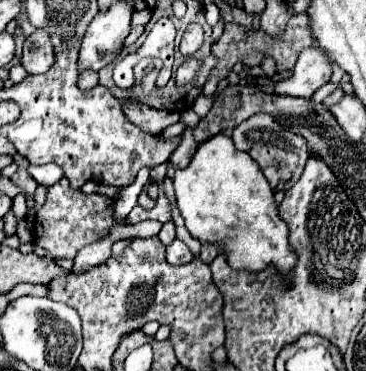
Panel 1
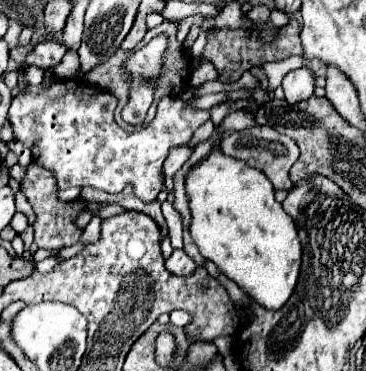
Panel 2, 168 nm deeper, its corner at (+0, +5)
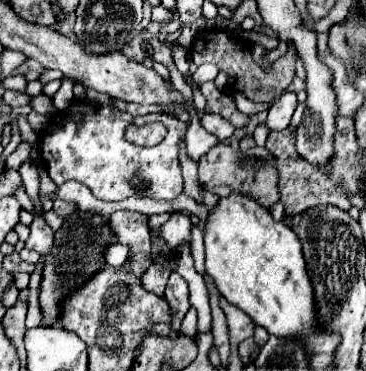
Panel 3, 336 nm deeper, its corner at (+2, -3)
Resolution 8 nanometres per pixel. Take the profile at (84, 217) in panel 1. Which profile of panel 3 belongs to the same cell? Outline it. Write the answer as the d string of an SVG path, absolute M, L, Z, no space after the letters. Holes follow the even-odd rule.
M35 216L33 224L31 224L31 234L25 242L25 248L35 250L43 256L51 250L51 244L53 244L53 230L47 226L43 216Z

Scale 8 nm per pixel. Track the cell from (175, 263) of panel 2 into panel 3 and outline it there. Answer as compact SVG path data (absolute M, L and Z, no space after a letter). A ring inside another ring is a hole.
M171 272L171 276L169 276L165 300L171 308L171 330L181 334L181 322L183 322L183 316L187 314L187 310L191 308L191 304L189 304L187 282L177 272Z

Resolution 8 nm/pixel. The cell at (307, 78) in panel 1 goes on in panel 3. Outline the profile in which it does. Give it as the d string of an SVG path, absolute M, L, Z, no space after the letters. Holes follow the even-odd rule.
M283 92L283 96L279 96L269 108L267 128L269 130L283 130L283 128L287 128L295 108L297 108L297 96L293 92Z

